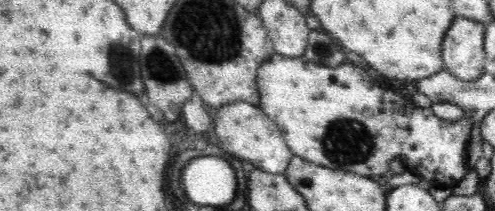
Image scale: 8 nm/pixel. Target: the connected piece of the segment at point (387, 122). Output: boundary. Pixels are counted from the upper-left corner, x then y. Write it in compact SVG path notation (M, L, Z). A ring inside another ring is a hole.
M274 52L259 65L256 72L256 83L258 106L270 119L276 122L290 152L297 157L302 157L308 162L321 165L328 169L338 169L370 177L386 174L386 172L389 171L388 165L390 165L392 159L402 159L402 162L406 163L408 167L414 167L414 175L421 176L425 185L439 184L444 187L455 186L460 180L463 180L469 172L470 165L467 163L467 155L468 146L470 145L471 129L473 128L474 122L469 121L465 116L458 121L452 122L447 122L445 119L436 117L436 114L432 111L431 107L424 108L416 106L414 102L408 100L408 98L403 94L400 94L400 92L394 92L394 90L382 88L378 79L372 78L364 68L354 66L354 64L345 57L342 58L342 61L340 61L336 66L325 66L318 65L316 62L308 61L303 56L288 57L284 56L284 54Z

